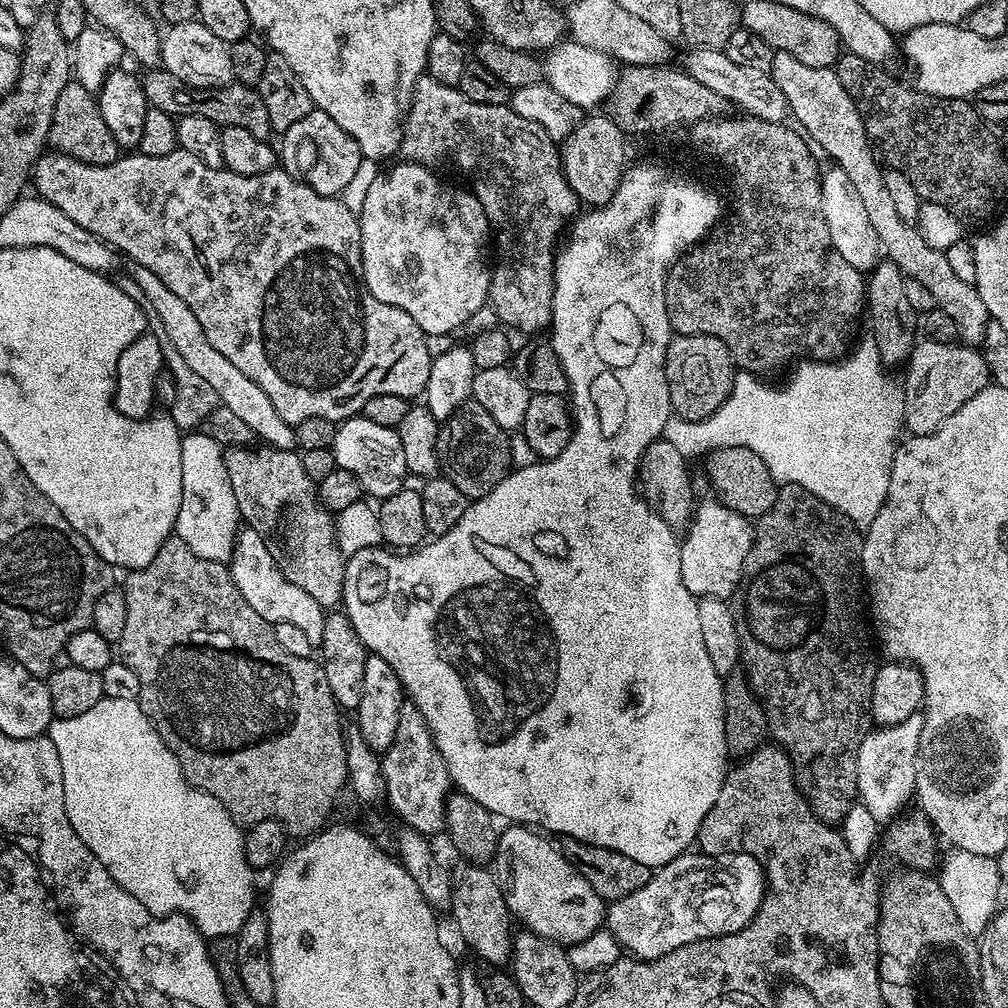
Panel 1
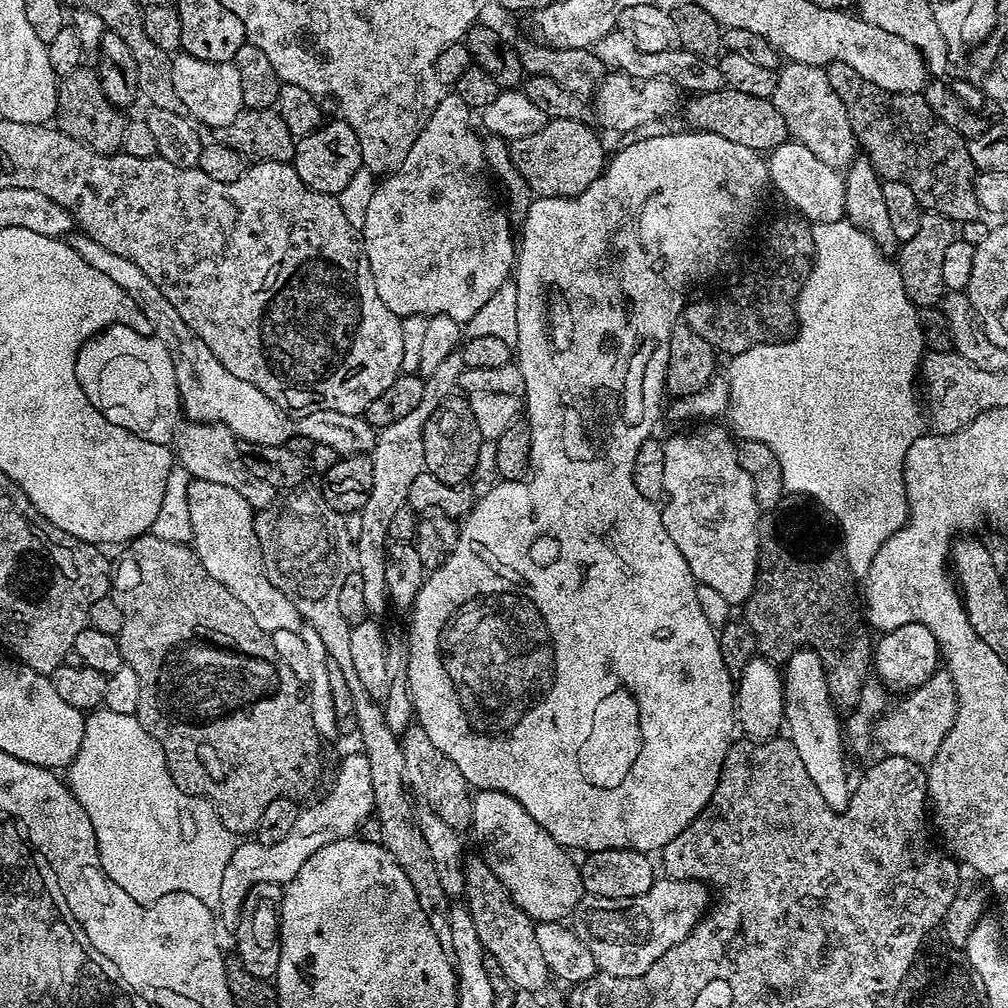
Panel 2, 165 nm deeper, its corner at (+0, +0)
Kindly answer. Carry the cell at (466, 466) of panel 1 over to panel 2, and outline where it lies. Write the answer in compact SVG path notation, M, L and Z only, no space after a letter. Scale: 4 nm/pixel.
M453 394L438 406L438 410L430 416L425 426L423 437L425 469L434 478L449 486L463 485L463 480L470 479L472 471L481 467L480 451L485 443L478 422L474 420L474 410L470 410L467 399L463 395Z

